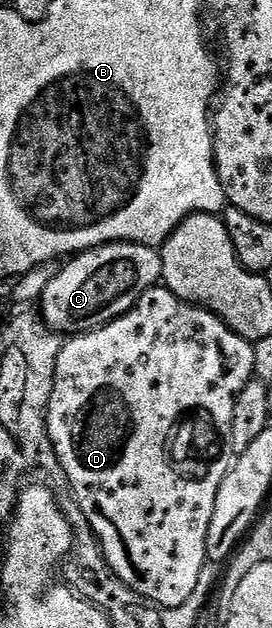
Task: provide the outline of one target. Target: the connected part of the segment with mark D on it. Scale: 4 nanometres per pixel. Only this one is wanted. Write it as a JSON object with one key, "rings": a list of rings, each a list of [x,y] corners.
{"rings":[[[157,285],[145,292],[145,296],[141,296],[138,304],[125,316],[105,324],[100,330],[68,337],[57,356],[55,383],[47,409],[47,431],[59,466],[63,470],[66,485],[71,485],[70,493],[81,508],[85,520],[91,525],[91,531],[95,533],[95,538],[103,549],[108,568],[130,590],[135,590],[141,597],[160,608],[175,609],[185,604],[199,590],[197,588],[203,578],[203,566],[208,565],[207,537],[209,524],[213,520],[213,508],[217,504],[217,492],[221,488],[221,480],[225,480],[225,476],[231,471],[233,461],[233,408],[241,388],[245,388],[245,384],[255,378],[254,351],[252,343],[230,330],[210,310],[183,302],[172,290]]]}

